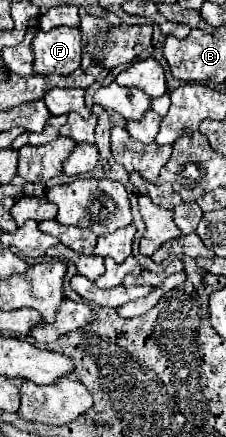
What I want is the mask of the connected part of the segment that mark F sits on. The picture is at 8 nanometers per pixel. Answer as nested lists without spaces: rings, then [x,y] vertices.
[[[79,29],[37,31],[33,39],[35,71],[41,75],[69,75],[81,65],[81,33]]]

